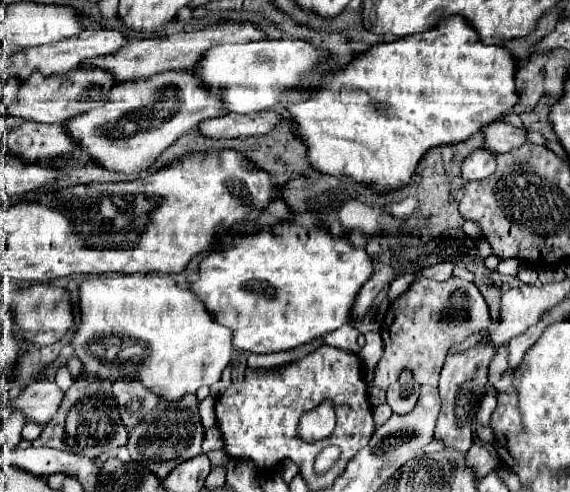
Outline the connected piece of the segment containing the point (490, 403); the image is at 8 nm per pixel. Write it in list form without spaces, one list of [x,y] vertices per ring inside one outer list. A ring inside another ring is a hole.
[[[489,388],[481,400],[481,406],[477,410],[477,424],[481,426],[487,426],[489,424],[489,418],[493,414],[493,410],[497,408],[497,390],[495,388]]]

